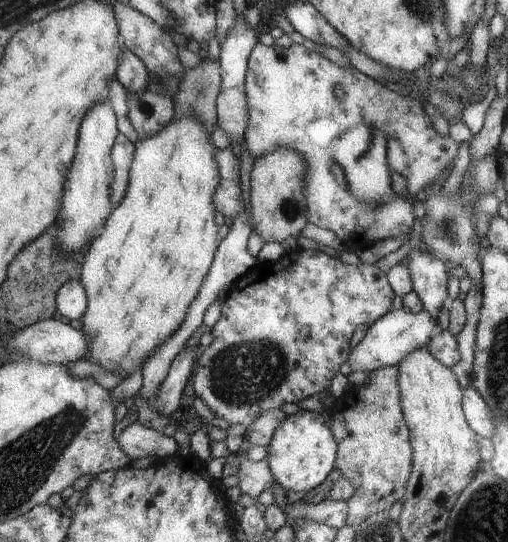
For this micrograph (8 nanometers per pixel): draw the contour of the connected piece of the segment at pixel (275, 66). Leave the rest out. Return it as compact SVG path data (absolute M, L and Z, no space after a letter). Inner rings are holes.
M256 44L248 56L244 74L246 100L246 132L244 142L252 158L274 150L274 146L290 146L310 160L310 224L326 228L338 236L348 252L358 246L374 246L382 238L400 232L412 232L414 218L420 218L418 194L430 188L434 178L458 162L458 142L438 134L434 122L420 112L420 106L398 96L398 90L388 90L382 82L366 78L362 72L342 60L342 54L330 44L316 44L314 52L302 44L286 48ZM354 126L366 126L372 134L380 132L388 140L398 140L406 170L402 192L392 192L388 202L374 204L356 198L348 186L336 182L332 174L334 140L340 140Z

